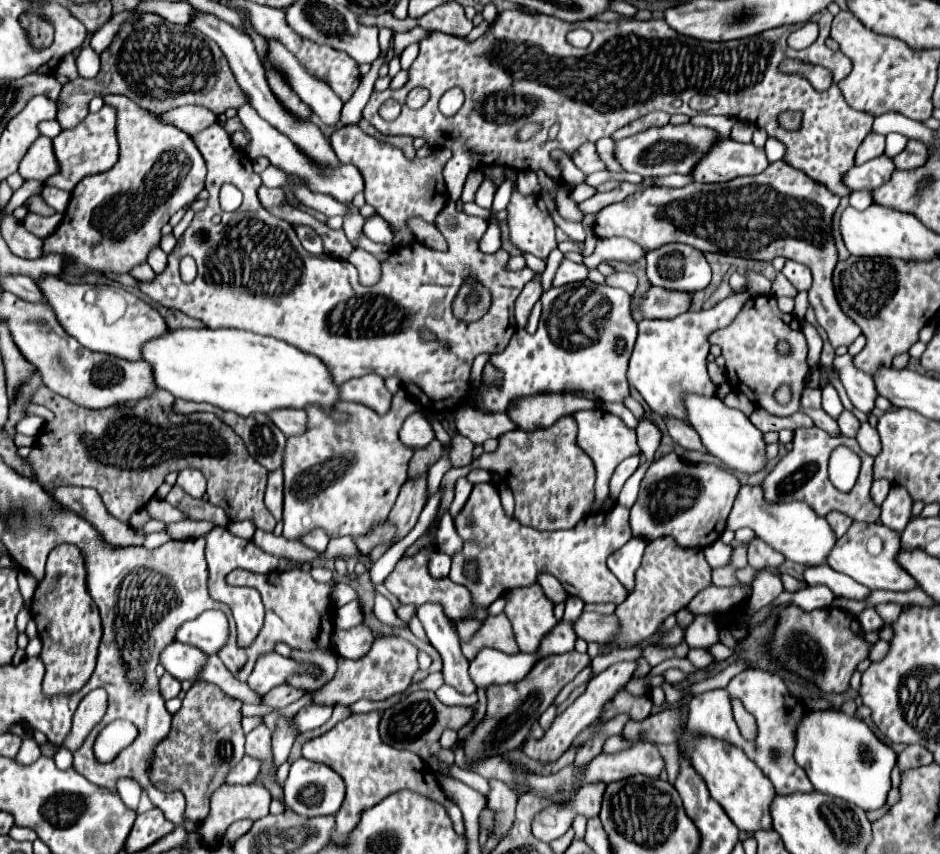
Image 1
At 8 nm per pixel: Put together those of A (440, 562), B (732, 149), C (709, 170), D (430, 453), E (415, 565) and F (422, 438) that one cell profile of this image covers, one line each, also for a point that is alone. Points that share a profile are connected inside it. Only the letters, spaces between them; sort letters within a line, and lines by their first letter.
A
B C
D
E
F

